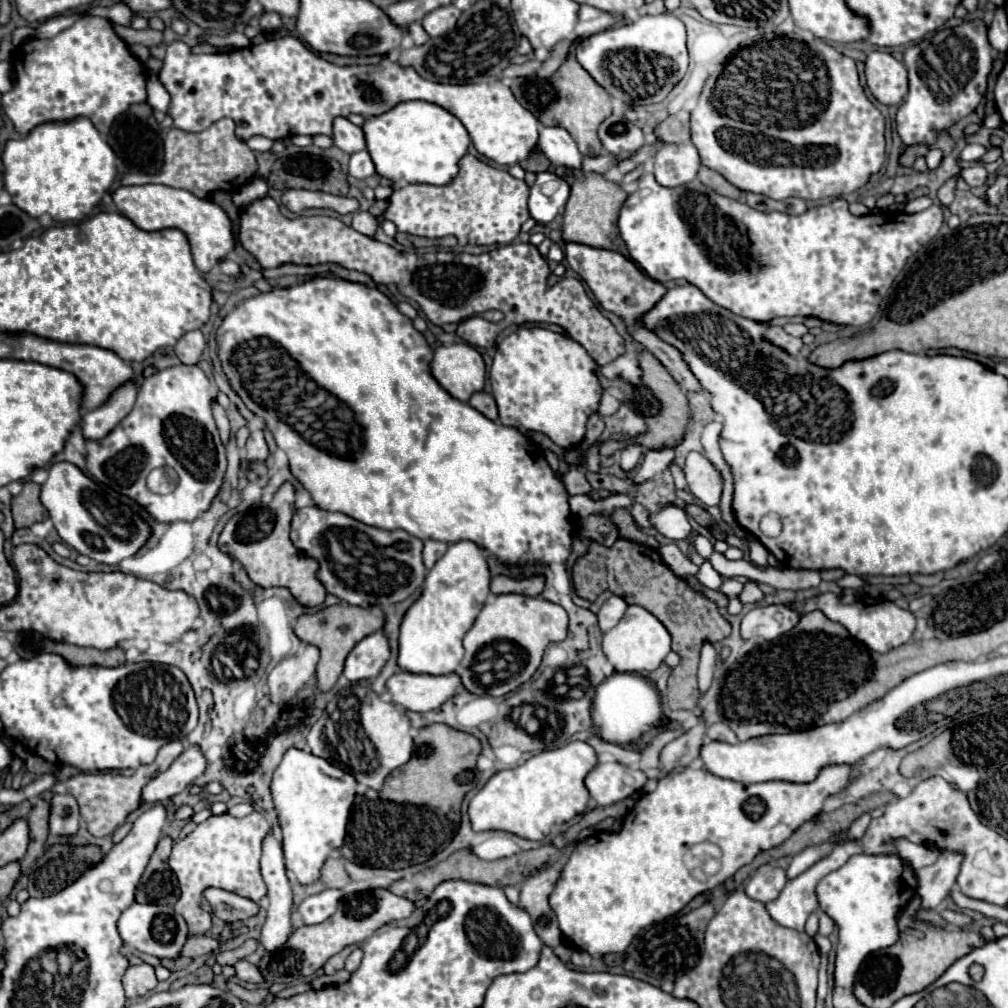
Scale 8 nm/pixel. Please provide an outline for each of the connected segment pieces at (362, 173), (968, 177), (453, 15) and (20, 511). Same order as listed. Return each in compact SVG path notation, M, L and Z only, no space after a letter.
M359 151L351 155L349 161L349 175L357 177L357 179L367 179L371 175L375 175L375 165L371 161L369 151Z
M971 165L971 167L963 167L959 171L959 177L971 187L981 187L987 179L987 171L983 165Z
M447 5L447 7L435 9L433 13L427 13L421 23L423 23L423 29L431 37L441 37L449 29L453 29L453 25L457 23L459 15L461 15L461 11L455 5Z
M27 481L27 483L23 483L23 491L17 497L13 497L11 511L13 511L17 529L29 527L29 525L45 519L47 509L39 501L39 491L41 491L41 487L37 483Z

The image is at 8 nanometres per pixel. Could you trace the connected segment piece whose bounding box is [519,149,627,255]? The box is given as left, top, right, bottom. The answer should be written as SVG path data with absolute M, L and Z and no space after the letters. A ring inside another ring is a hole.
M533 149L531 157L519 163L525 171L555 171L561 177L565 177L571 185L571 197L567 201L565 213L563 213L563 239L565 241L575 241L575 243L583 243L589 247L597 247L597 249L611 249L611 251L619 251L623 255L627 255L625 243L621 241L619 229L617 229L617 213L621 211L621 205L625 203L627 191L613 181L607 181L603 175L599 173L585 173L581 169L575 169L575 173L571 169L557 169L539 149Z

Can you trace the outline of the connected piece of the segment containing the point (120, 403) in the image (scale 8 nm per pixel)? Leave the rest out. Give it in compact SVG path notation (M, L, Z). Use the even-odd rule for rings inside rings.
M125 383L117 391L111 393L109 401L93 411L89 411L81 421L81 431L85 439L99 441L109 435L113 427L133 409L133 399L137 395L137 383Z

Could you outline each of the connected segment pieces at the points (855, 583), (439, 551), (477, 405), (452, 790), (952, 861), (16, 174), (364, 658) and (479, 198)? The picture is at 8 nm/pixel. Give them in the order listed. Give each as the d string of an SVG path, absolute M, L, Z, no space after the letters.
M845 575L845 577L837 579L837 585L841 589L855 589L855 591L859 591L863 587L863 581L859 577L855 577L855 575Z
M425 541L425 549L423 549L423 563L427 569L431 569L435 565L435 561L447 551L447 543L441 541Z
M485 391L475 393L475 395L469 399L469 405L471 405L473 409L477 409L479 413L483 413L487 419L497 421L497 405L495 405L495 399L493 399L489 393L485 393Z
M433 723L419 729L415 753L407 765L393 771L381 791L357 795L347 823L347 845L361 865L403 869L419 865L443 851L461 821L461 803L467 791L477 785L477 757L481 741L469 733Z
M939 851L939 859L931 867L923 867L917 871L917 893L921 895L925 909L937 907L945 897L949 897L961 869L961 861L961 853Z
M87 117L41 123L27 137L9 141L1 159L5 165L5 189L11 193L13 203L35 219L47 213L61 223L81 221L117 177L117 157Z
M383 631L367 635L349 653L343 675L351 683L357 683L361 679L375 679L379 675L381 667L385 665L385 661L389 659L389 655L391 655L391 651L389 651L389 643L387 643Z
M465 155L453 183L443 187L413 183L393 191L385 219L393 221L397 231L415 233L419 237L455 235L459 243L509 243L521 233L521 225L531 217L527 197L529 187L525 181L511 177L503 169L495 169L473 155Z

